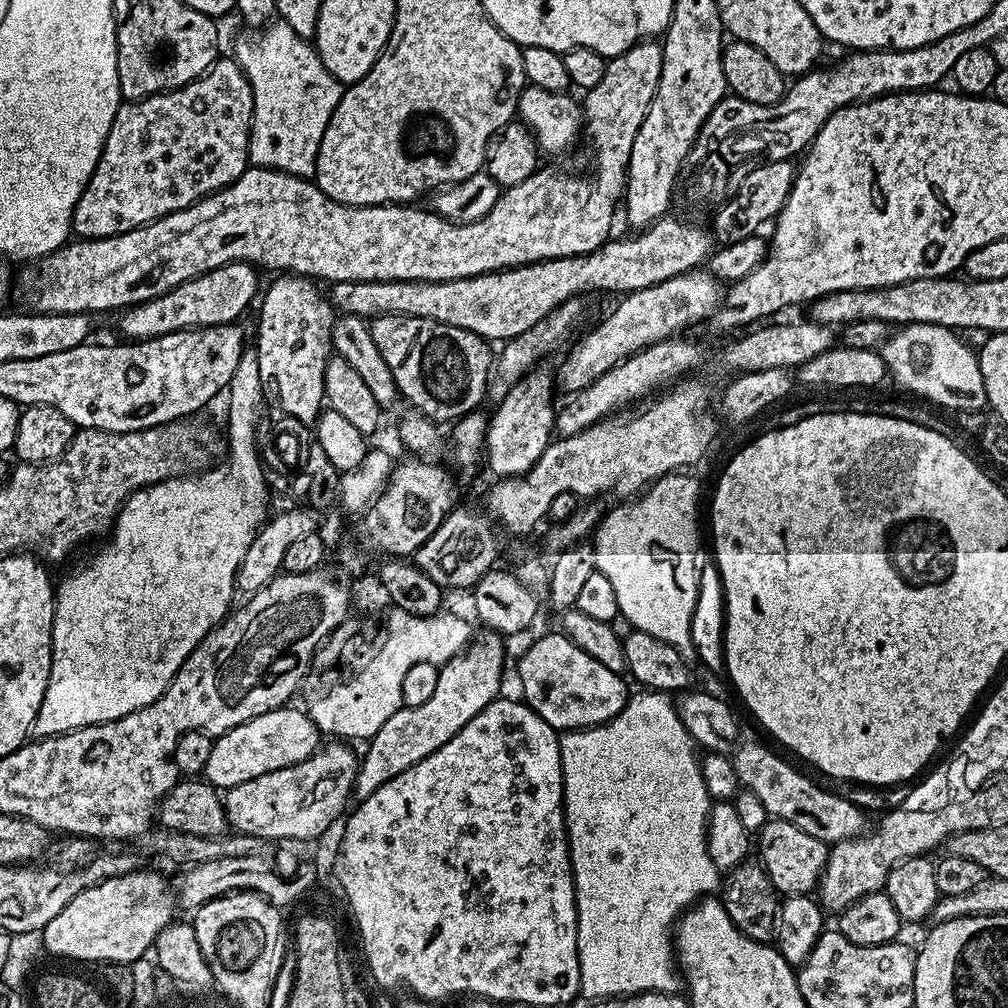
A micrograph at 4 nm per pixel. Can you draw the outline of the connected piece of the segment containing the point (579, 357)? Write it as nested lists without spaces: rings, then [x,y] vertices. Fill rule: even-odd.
[[[693,270],[690,272],[683,272],[682,275],[675,275],[672,279],[667,279],[664,282],[656,283],[652,287],[643,288],[640,291],[627,293],[619,302],[618,306],[594,329],[592,329],[570,352],[567,356],[566,360],[560,366],[560,372],[558,368],[558,378],[562,380],[562,386],[566,389],[567,393],[578,392],[584,389],[586,386],[590,384],[592,381],[596,381],[602,374],[606,372],[606,370],[612,369],[616,364],[620,363],[621,360],[627,359],[635,352],[639,352],[641,349],[648,347],[651,344],[656,344],[660,340],[666,340],[670,337],[673,337],[676,332],[682,329],[684,326],[690,324],[694,324],[706,317],[708,319],[715,313],[716,309],[719,307],[721,292],[718,292],[718,287],[720,287],[719,281],[710,275],[708,271],[705,270]]]

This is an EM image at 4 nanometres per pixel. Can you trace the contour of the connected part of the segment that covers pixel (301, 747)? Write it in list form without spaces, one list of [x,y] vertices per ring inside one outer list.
[[[292,707],[258,714],[258,718],[250,718],[250,722],[242,722],[242,726],[233,726],[228,732],[215,737],[202,773],[203,779],[217,790],[227,790],[242,782],[250,782],[250,778],[270,774],[270,770],[282,770],[313,756],[321,747],[322,733],[316,729],[316,723],[307,711],[300,709],[299,712]]]

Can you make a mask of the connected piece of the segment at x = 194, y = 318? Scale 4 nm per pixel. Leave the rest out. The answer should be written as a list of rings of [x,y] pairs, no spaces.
[[[237,262],[195,276],[185,284],[171,288],[164,296],[147,300],[145,304],[135,304],[133,308],[127,309],[119,317],[120,332],[124,335],[121,337],[139,342],[190,328],[208,328],[212,324],[230,324],[239,321],[241,319],[239,316],[251,306],[252,299],[253,304],[257,299],[261,284],[256,275],[258,272],[253,265]]]

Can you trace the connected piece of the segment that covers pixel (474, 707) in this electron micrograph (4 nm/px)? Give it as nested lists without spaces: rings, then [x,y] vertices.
[[[484,630],[469,643],[463,652],[457,652],[454,658],[450,658],[445,664],[439,665],[438,687],[434,689],[427,702],[422,706],[401,706],[387,722],[382,725],[382,730],[374,734],[371,740],[367,741],[368,748],[358,760],[356,769],[356,786],[354,796],[357,801],[370,798],[378,786],[390,782],[390,778],[398,778],[402,770],[410,770],[422,758],[434,754],[474,714],[478,714],[485,706],[501,695],[500,683],[504,680],[504,644],[499,635],[491,630]]]

